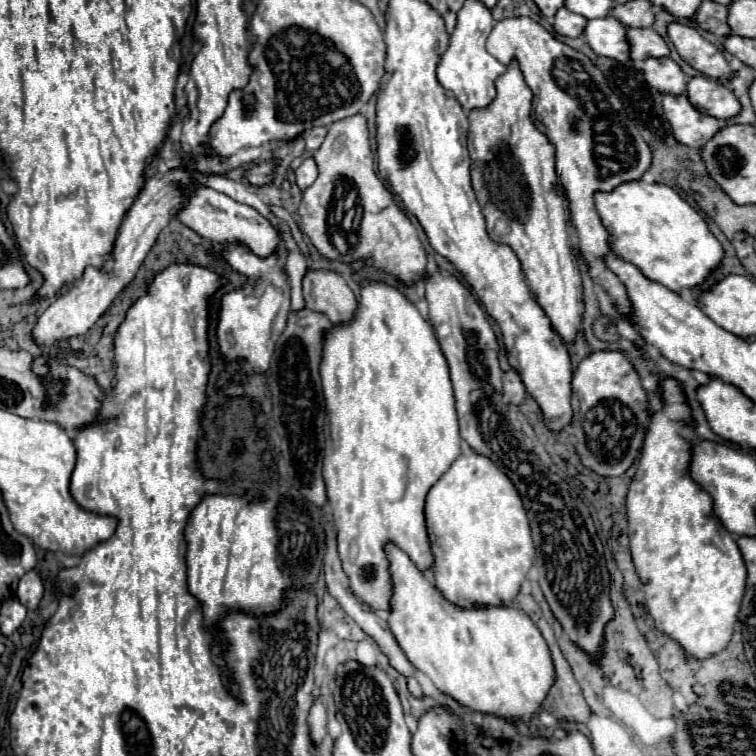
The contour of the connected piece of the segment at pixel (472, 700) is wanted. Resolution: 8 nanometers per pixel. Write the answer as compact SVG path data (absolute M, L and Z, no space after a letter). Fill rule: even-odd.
M387 544L385 550L391 562L391 576L395 584L391 600L393 608L389 612L389 628L395 634L409 662L417 670L427 674L441 692L455 698L461 706L477 714L505 718L511 724L527 724L529 720L533 720L541 712L543 702L551 686L555 684L555 666L547 642L541 636L539 628L531 622L531 618L519 612L515 606L481 610L455 608L453 604L447 604L447 600L443 600L441 592L433 584L431 574L419 572L403 550L399 550L393 544Z

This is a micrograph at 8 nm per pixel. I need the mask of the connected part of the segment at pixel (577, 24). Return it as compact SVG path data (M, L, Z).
M561 8L555 16L555 30L563 36L569 36L569 38L577 38L583 34L587 26L587 18L585 16L579 16L567 8Z

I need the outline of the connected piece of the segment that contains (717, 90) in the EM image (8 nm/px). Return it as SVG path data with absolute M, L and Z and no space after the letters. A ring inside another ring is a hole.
M705 76L691 78L687 84L687 96L695 108L707 116L733 118L741 112L741 104L735 94L715 80Z

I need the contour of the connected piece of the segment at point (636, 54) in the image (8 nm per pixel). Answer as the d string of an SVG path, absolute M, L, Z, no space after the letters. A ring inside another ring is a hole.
M629 28L627 40L631 44L633 60L647 60L649 56L655 56L655 58L669 56L667 42L653 28Z

